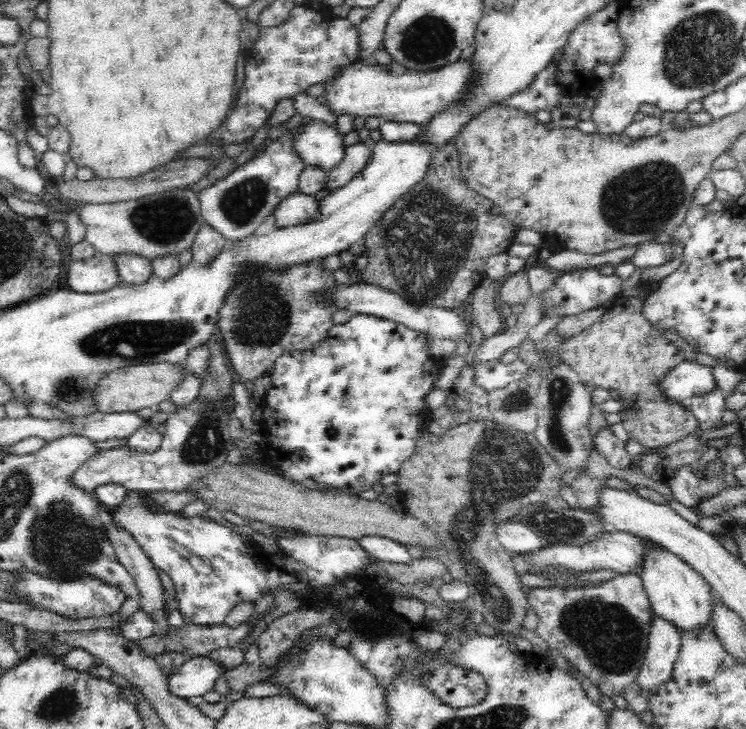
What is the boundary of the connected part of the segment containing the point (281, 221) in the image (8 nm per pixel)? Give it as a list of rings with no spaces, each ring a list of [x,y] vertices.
[[[296,190],[287,197],[281,198],[269,215],[272,218],[272,226],[285,227],[304,223],[312,219],[316,213],[316,199]]]

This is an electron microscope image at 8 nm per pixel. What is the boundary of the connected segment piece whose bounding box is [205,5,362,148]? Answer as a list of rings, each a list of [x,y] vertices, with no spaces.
[[[296,6],[289,18],[278,26],[260,27],[258,38],[254,46],[243,51],[246,70],[244,70],[244,82],[242,88],[236,92],[234,102],[229,106],[220,124],[211,130],[205,138],[210,144],[242,144],[246,138],[254,136],[256,130],[260,130],[272,109],[278,102],[288,98],[292,99],[296,94],[305,93],[312,85],[324,83],[332,78],[341,67],[348,66],[350,62],[359,60],[362,51],[359,26],[354,26],[348,18],[337,18],[332,10],[316,6]]]

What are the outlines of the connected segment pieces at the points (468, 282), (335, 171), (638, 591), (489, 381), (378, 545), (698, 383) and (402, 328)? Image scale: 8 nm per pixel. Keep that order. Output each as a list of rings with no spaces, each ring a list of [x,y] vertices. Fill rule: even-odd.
[[[454,141],[435,155],[421,182],[408,189],[365,234],[363,238],[366,239],[368,265],[364,270],[357,271],[357,277],[359,282],[384,287],[416,306],[434,306],[461,312],[463,306],[470,302],[471,292],[486,276],[486,261],[493,254],[508,250],[515,242],[517,227],[503,215],[500,205],[472,190],[463,180]],[[428,180],[438,192],[434,192],[430,202],[414,206],[414,188],[426,186],[424,182]]]
[[[362,142],[345,147],[342,162],[336,164],[328,172],[325,188],[333,191],[344,186],[352,177],[355,177],[368,164],[368,160],[372,156],[370,149],[368,144]]]
[[[638,573],[615,575],[600,585],[572,585],[566,588],[540,588],[529,590],[527,604],[538,616],[537,634],[551,649],[562,653],[566,660],[584,678],[597,685],[602,696],[623,696],[624,689],[635,686],[637,676],[648,646],[649,624],[653,610],[643,581]]]
[[[520,357],[512,360],[510,364],[503,364],[497,359],[474,368],[476,383],[488,392],[506,386],[509,382],[520,380],[528,374],[530,374],[530,368]]]
[[[362,536],[356,540],[365,552],[374,558],[384,562],[395,564],[410,564],[412,558],[403,544],[395,542],[394,539],[382,536]]]
[[[684,359],[679,365],[662,373],[657,392],[668,399],[688,403],[694,395],[710,390],[715,384],[711,367]]]
[[[356,314],[350,318],[345,324],[332,325],[325,334],[325,337],[316,343],[311,349],[304,350],[287,350],[281,354],[270,370],[271,380],[268,392],[262,398],[262,419],[260,428],[264,434],[264,443],[261,445],[261,452],[264,458],[261,460],[271,468],[271,471],[280,474],[280,476],[288,482],[293,482],[302,488],[334,496],[330,490],[338,490],[342,495],[350,497],[359,497],[362,492],[372,490],[376,482],[380,482],[386,474],[397,473],[402,463],[408,460],[416,450],[416,441],[420,432],[422,432],[423,424],[429,418],[429,411],[424,404],[424,396],[438,382],[442,368],[444,368],[444,359],[437,359],[431,354],[431,338],[432,336],[424,331],[415,331],[409,326],[388,320],[385,318],[376,318],[374,316],[366,316],[365,314]]]

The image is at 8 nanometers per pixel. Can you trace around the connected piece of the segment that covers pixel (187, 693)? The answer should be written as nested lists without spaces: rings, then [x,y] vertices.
[[[205,656],[184,658],[165,676],[167,689],[178,698],[204,696],[222,675],[220,667]]]

